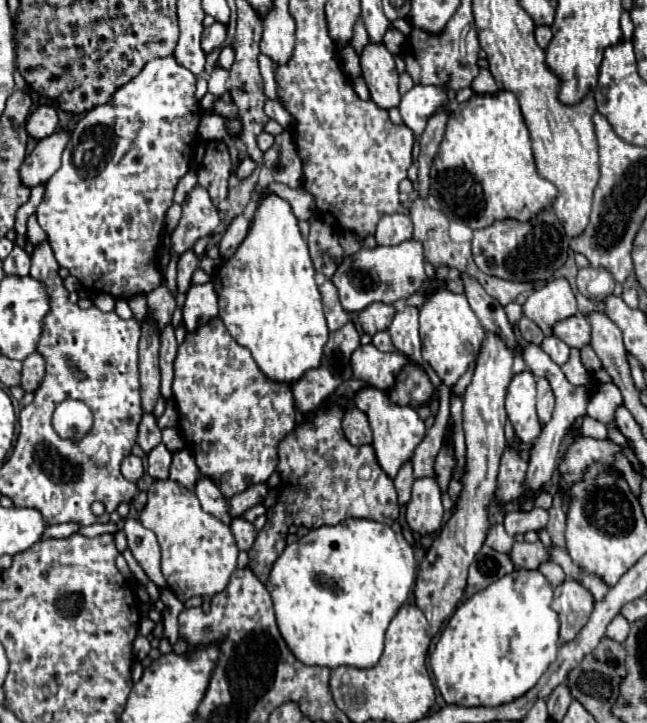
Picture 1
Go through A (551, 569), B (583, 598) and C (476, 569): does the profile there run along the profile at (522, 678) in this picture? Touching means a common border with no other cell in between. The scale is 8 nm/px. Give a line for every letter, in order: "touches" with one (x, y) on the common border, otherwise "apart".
A: touches (545, 578)
B: touches (558, 616)
C: touches (490, 584)

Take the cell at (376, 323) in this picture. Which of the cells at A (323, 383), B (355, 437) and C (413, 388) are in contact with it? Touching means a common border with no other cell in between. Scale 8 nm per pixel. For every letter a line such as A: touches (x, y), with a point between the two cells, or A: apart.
A: touches (358, 325)
B: apart
C: apart

